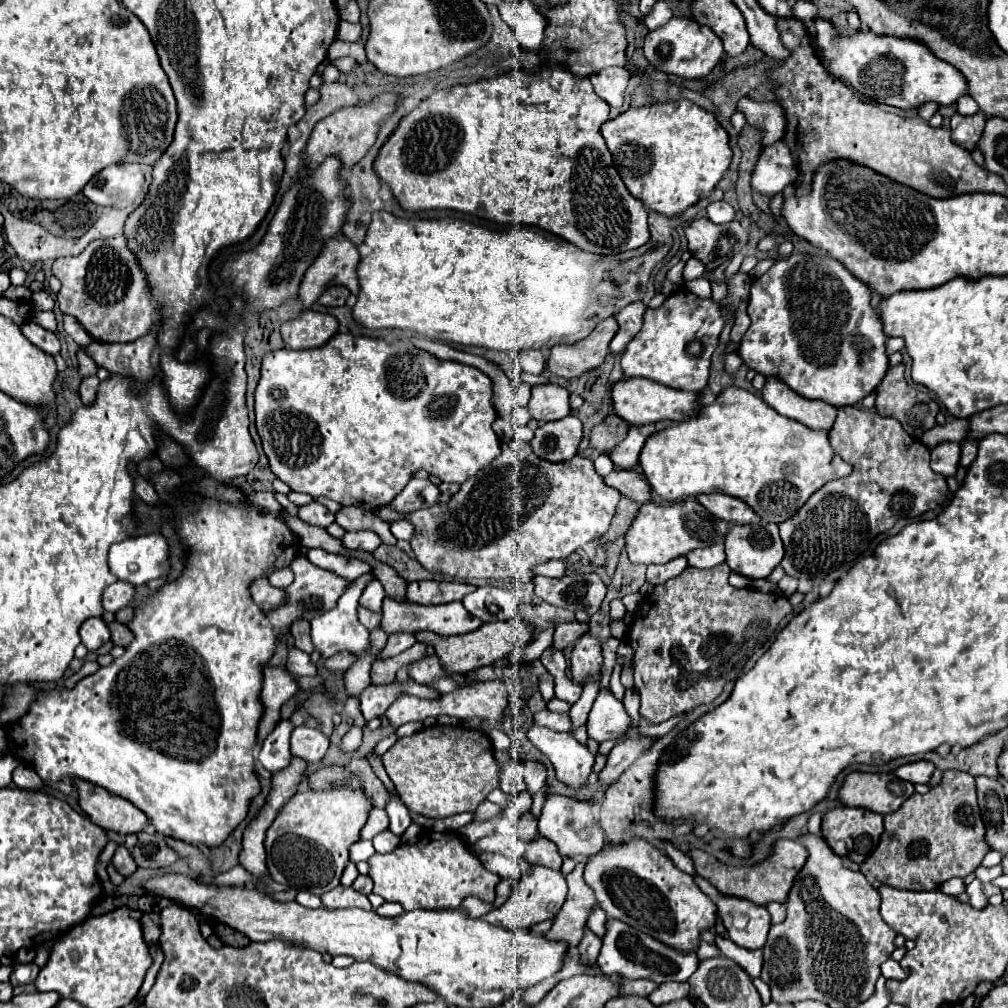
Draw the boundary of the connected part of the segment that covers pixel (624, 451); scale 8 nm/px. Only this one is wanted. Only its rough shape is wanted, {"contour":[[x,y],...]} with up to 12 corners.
{"contour":[[673,422],[633,426],[615,450],[615,464],[637,464],[645,440]]}

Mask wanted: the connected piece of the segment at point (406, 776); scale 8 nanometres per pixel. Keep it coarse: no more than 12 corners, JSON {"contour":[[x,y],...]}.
{"contour":[[435,724],[383,754],[405,806],[473,812],[499,788],[489,736]]}

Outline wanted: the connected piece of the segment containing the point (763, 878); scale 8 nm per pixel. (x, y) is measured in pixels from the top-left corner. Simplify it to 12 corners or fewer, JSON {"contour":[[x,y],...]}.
{"contour":[[779,840],[755,866],[725,866],[691,850],[697,874],[721,894],[785,904],[807,862],[797,840]]}

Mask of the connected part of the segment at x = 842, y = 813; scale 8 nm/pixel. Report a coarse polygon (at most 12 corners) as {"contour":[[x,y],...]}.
{"contour":[[837,806],[823,816],[829,848],[863,864],[883,834],[883,816]]}

